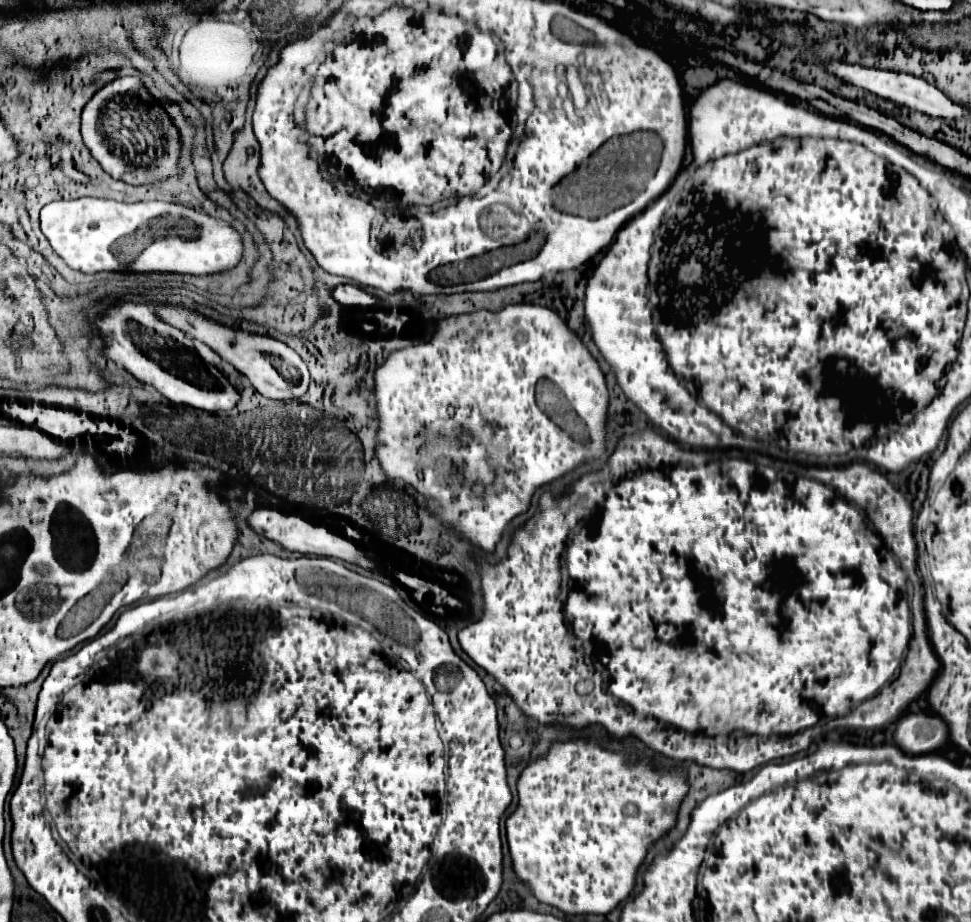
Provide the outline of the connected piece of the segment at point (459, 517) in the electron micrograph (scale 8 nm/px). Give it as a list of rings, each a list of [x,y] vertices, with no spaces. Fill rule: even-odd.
[[[522,302],[520,304],[510,304],[500,312],[478,310],[478,312],[472,312],[472,314],[460,314],[460,316],[444,318],[442,322],[438,322],[438,330],[436,330],[436,334],[432,336],[430,342],[392,352],[388,356],[388,360],[382,366],[376,368],[374,378],[376,378],[376,398],[378,398],[378,412],[380,412],[380,430],[377,432],[375,454],[385,473],[386,482],[393,483],[400,478],[404,478],[404,482],[409,484],[417,494],[428,496],[432,512],[436,516],[440,516],[444,522],[452,524],[462,536],[470,538],[472,544],[480,546],[486,552],[494,550],[494,546],[498,544],[498,540],[504,532],[504,526],[514,516],[528,510],[530,498],[532,498],[536,488],[564,476],[566,472],[576,468],[582,460],[604,452],[604,424],[606,424],[606,410],[608,410],[606,378],[604,378],[598,362],[592,358],[588,348],[582,344],[582,340],[564,324],[564,320],[560,320],[560,316],[556,312],[552,312],[548,308],[542,308],[542,306]],[[542,380],[550,380],[552,384],[556,384],[562,390],[562,394],[566,396],[566,400],[570,400],[572,410],[580,416],[580,420],[584,420],[586,430],[580,430],[582,434],[576,436],[574,440],[572,440],[572,436],[568,436],[568,432],[564,432],[562,428],[556,428],[556,422],[536,406],[536,394],[534,392],[536,392],[536,386]]]

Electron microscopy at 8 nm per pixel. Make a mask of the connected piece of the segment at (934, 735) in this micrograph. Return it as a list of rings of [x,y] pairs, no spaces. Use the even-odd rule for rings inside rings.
[[[906,714],[896,726],[894,740],[906,754],[928,754],[942,748],[948,734],[948,724],[940,716]]]

